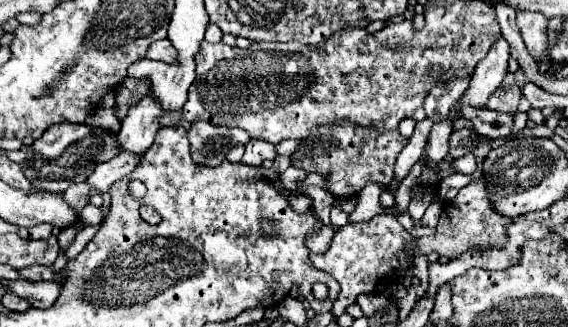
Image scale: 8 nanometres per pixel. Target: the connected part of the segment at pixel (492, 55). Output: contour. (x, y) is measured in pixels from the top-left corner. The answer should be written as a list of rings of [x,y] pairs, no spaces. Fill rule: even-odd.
[[[501,36],[495,46],[487,52],[483,62],[475,68],[475,74],[471,76],[471,84],[467,92],[463,94],[461,102],[469,104],[473,108],[483,108],[487,104],[487,98],[499,88],[505,72],[507,72],[507,62],[511,58],[511,46],[509,42]]]

